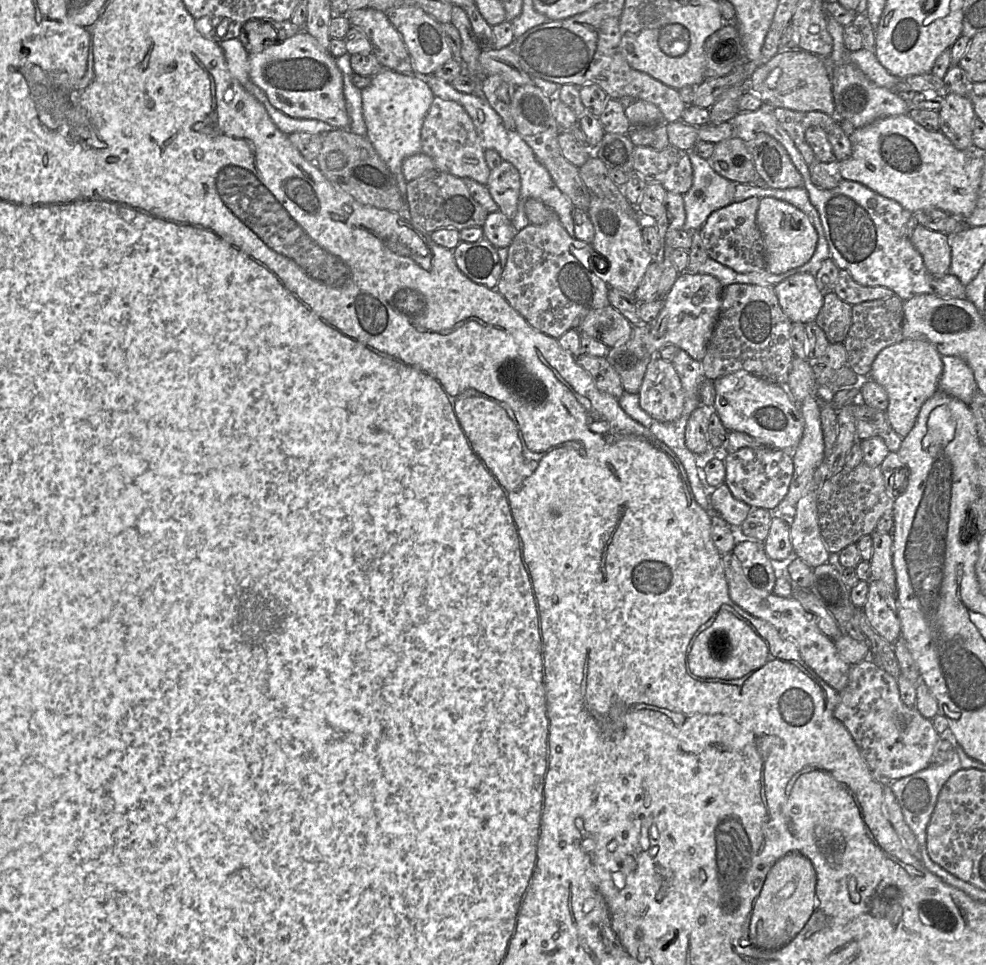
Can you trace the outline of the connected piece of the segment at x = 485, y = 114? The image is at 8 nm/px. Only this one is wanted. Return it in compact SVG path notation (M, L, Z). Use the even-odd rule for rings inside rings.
M435 75L420 76L430 87L435 97L443 100L454 101L461 105L473 121L475 129L481 139L481 145L484 150L493 149L499 153L504 161L514 165L520 175L520 201L527 201L530 198L538 199L544 203L550 210L555 212L571 237L575 236L573 208L574 205L570 199L561 192L556 186L548 170L536 159L532 148L521 138L515 130L509 130L505 127L503 120L492 109L486 97L479 97L476 94L466 94L457 91L453 86L436 77Z

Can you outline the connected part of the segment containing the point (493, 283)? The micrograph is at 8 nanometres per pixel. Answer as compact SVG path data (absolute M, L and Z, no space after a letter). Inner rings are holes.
M483 238L476 242L461 241L452 251L456 265L465 276L489 289L497 287L503 268L496 248L487 239Z

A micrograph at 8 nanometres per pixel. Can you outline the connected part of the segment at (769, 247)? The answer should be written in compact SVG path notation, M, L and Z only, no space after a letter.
M760 199L756 223L761 231L765 246L766 270L772 274L782 274L804 265L813 256L818 235L810 218L795 206L776 199Z

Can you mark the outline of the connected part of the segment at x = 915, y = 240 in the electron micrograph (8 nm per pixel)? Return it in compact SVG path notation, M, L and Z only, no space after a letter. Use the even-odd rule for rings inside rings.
M918 224L911 234L910 241L922 256L924 265L930 274L935 277L948 274L951 251L947 234Z

